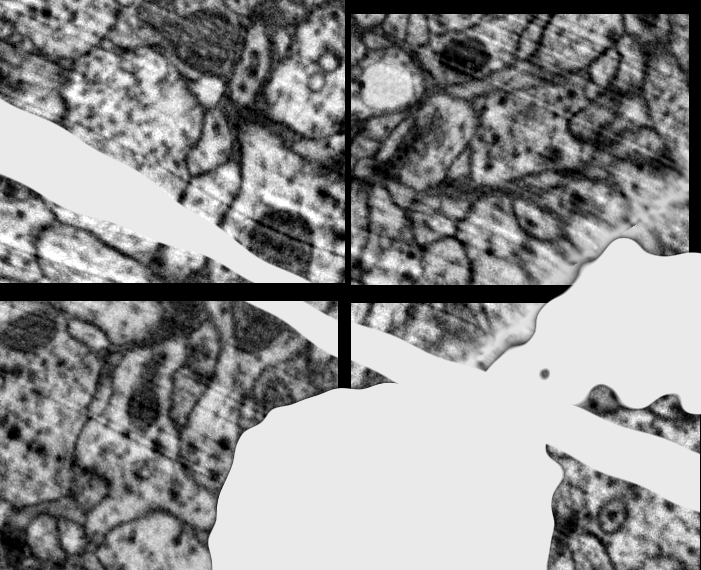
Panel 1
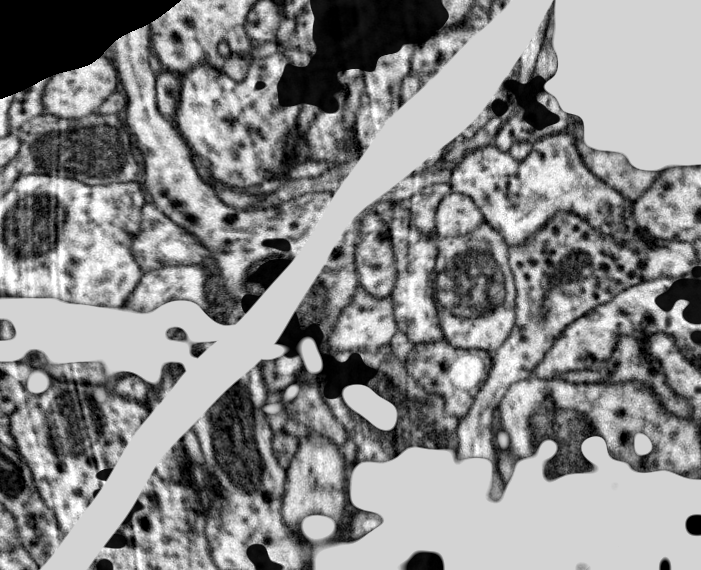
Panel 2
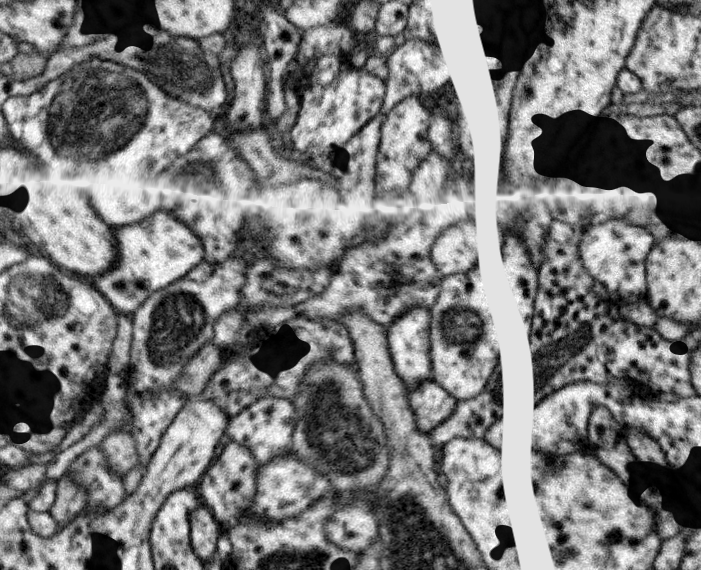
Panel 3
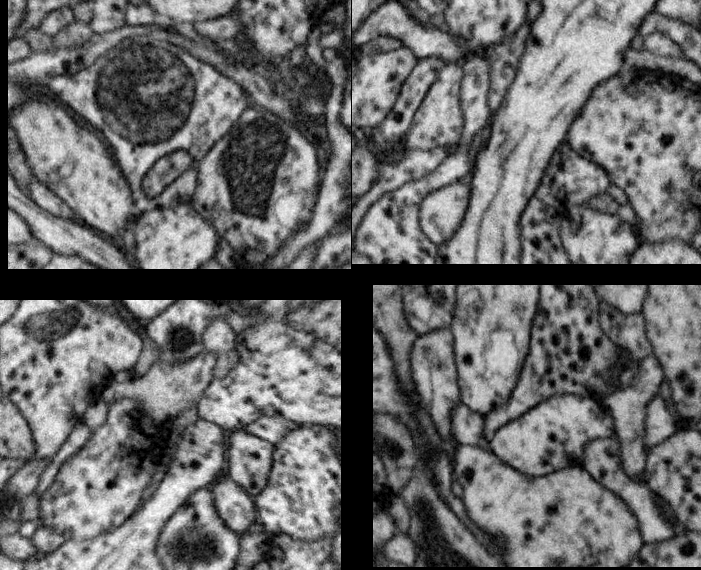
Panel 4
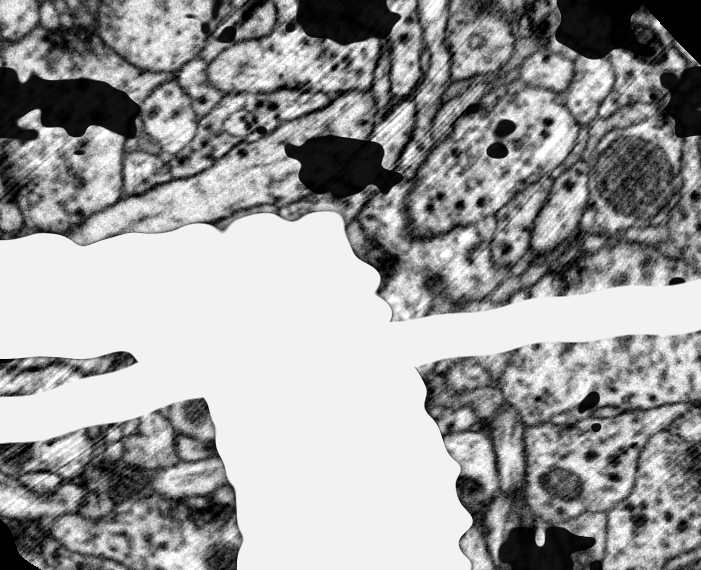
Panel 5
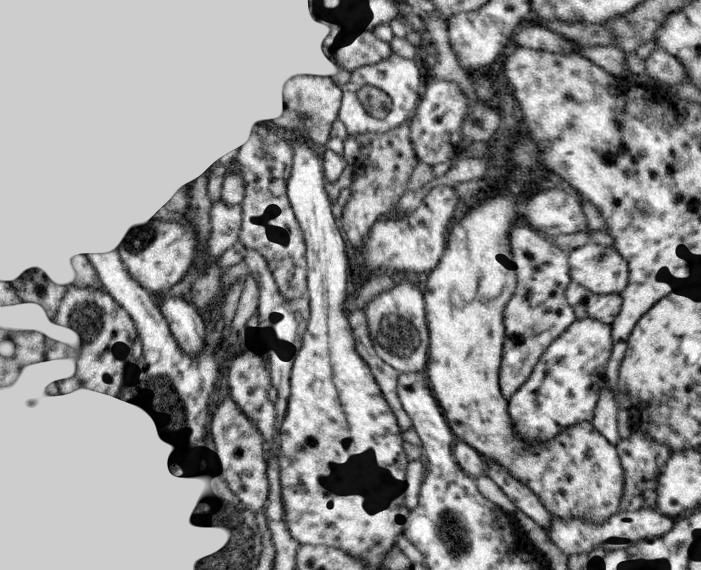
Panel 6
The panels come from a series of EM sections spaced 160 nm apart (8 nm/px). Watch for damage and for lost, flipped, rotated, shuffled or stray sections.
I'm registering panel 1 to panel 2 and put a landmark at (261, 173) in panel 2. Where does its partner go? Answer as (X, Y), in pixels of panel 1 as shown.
(328, 121)

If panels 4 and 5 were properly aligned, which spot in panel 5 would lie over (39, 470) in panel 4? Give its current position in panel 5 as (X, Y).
(672, 413)

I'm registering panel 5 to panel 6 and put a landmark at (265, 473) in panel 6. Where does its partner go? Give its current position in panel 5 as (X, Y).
(545, 183)

